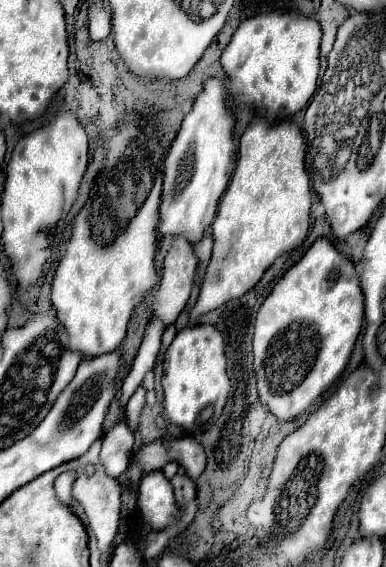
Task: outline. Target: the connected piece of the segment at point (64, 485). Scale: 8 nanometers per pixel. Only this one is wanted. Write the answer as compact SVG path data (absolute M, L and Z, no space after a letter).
M72 471L62 473L55 480L54 488L58 499L65 505L69 506L73 513L76 514L83 523L86 523L87 517L85 517L83 507L77 503L71 495L71 489L75 479L76 474Z

